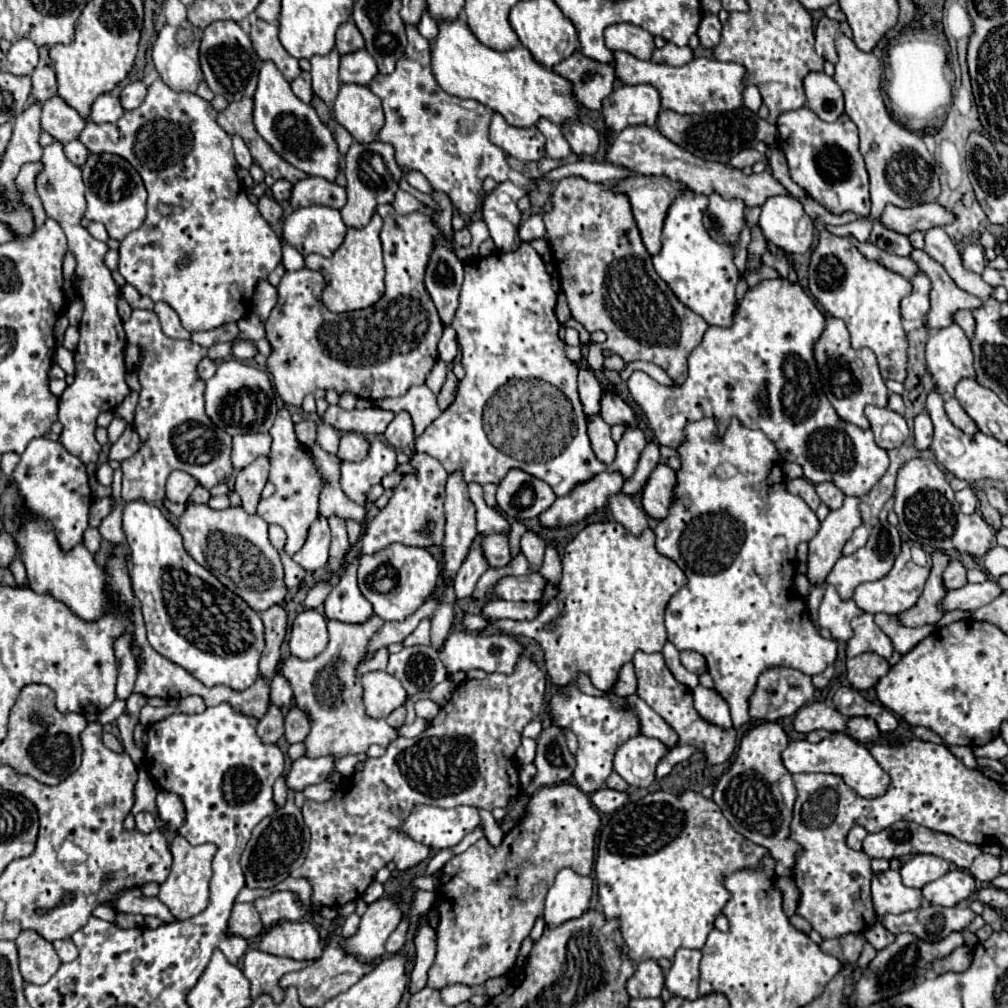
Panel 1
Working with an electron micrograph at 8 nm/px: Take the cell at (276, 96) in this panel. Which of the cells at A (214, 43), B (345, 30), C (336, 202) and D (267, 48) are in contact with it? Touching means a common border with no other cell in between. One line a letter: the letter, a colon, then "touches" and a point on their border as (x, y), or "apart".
A: touches (257, 79)
B: apart
C: touches (321, 177)
D: touches (278, 70)

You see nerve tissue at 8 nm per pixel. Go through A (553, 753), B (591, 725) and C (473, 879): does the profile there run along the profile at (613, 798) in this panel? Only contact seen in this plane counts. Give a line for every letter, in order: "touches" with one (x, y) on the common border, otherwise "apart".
A: apart
B: touches (596, 790)
C: touches (594, 805)

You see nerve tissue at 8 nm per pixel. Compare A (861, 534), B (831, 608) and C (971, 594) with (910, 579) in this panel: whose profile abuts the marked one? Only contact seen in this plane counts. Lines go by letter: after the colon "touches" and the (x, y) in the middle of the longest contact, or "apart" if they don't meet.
A: apart
B: touches (856, 605)
C: apart

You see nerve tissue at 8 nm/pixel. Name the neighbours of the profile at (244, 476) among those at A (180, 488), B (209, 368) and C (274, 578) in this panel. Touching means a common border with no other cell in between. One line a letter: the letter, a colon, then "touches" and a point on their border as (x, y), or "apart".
A: apart
B: apart
C: touches (247, 510)

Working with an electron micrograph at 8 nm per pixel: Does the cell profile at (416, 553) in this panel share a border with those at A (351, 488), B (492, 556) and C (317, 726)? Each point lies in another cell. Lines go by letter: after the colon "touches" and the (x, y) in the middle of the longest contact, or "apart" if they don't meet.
A: apart
B: apart
C: touches (380, 617)

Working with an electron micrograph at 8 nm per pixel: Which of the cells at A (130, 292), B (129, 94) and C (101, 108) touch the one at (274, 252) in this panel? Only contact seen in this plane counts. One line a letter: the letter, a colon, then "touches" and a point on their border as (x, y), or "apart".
A: touches (140, 292)
B: touches (142, 101)
C: touches (107, 122)

